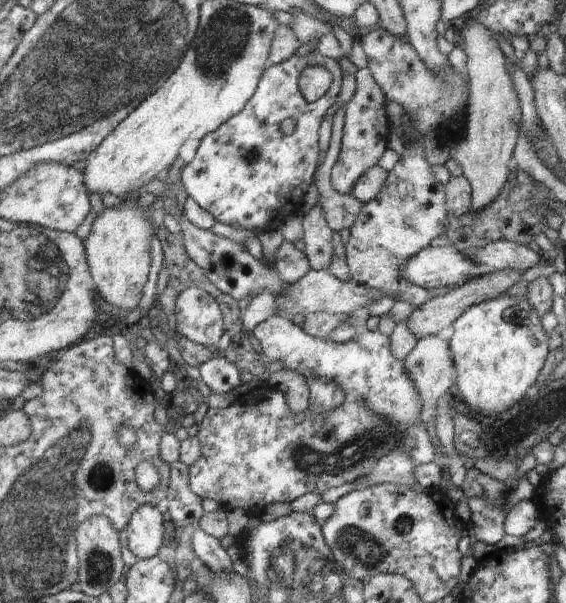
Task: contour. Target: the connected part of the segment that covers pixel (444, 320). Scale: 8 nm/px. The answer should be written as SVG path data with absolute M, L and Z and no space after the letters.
M508 269L484 273L465 282L461 287L454 287L444 295L432 297L429 301L414 307L410 315L403 322L405 322L406 328L416 340L428 335L446 333L454 320L468 307L490 300L501 292L504 292L508 287L517 282L521 274L519 271Z

